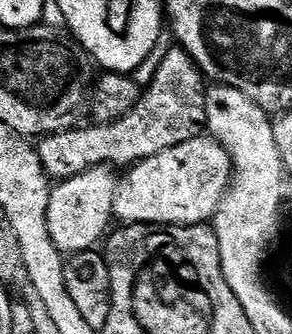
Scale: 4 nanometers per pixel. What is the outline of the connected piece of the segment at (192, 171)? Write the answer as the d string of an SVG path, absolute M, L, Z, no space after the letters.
M200 136L193 140L185 140L185 144L177 144L173 148L165 148L165 152L157 152L157 156L149 156L143 162L135 163L134 166L124 173L127 175L122 175L119 178L119 187L115 197L114 217L123 224L142 224L144 226L197 226L206 223L208 220L214 219L215 210L219 207L219 201L223 199L225 191L230 187L232 173L231 158L227 155L225 148L220 142L215 141L210 136Z

